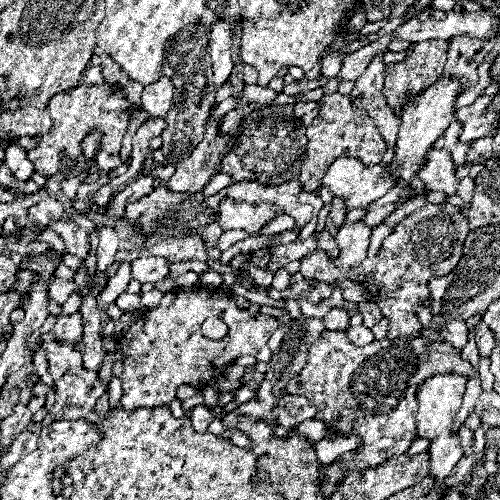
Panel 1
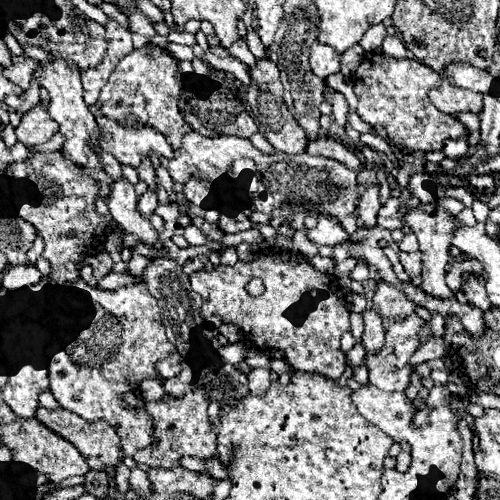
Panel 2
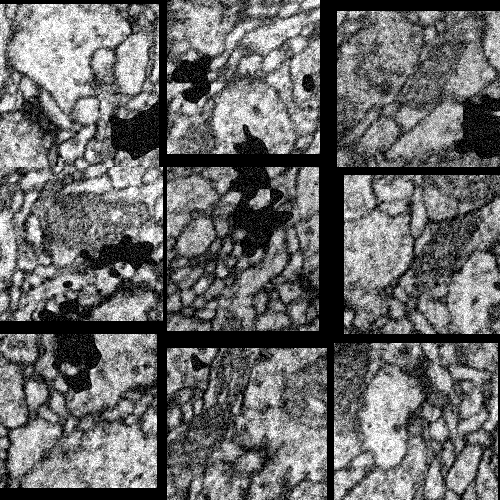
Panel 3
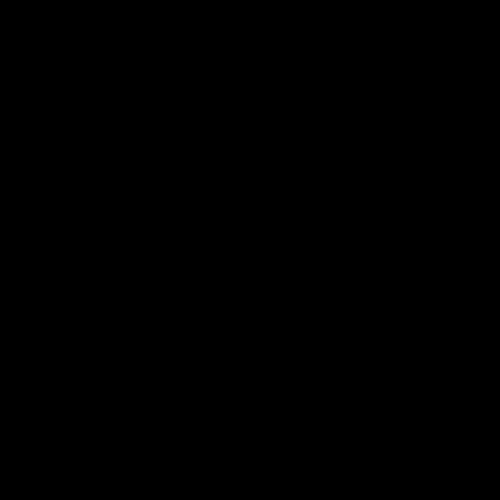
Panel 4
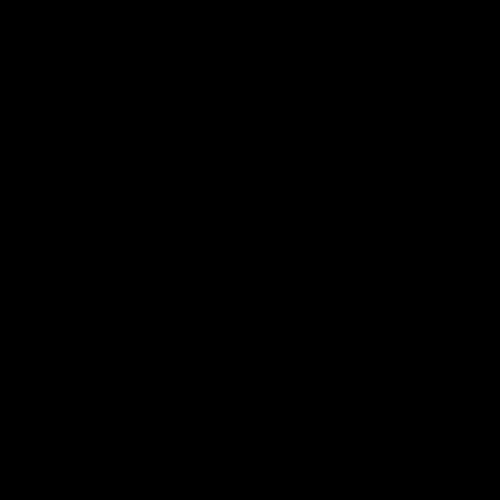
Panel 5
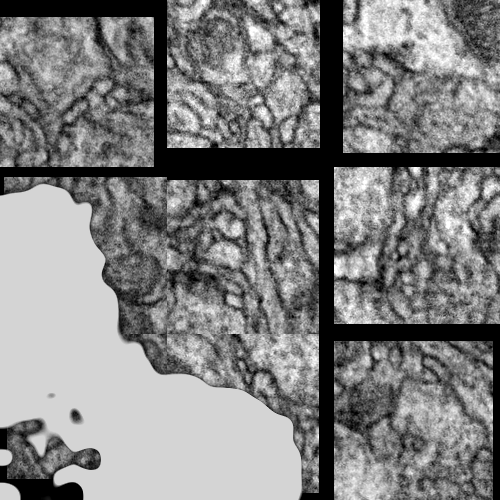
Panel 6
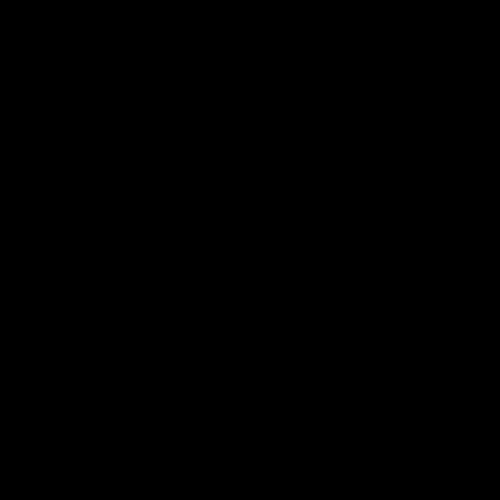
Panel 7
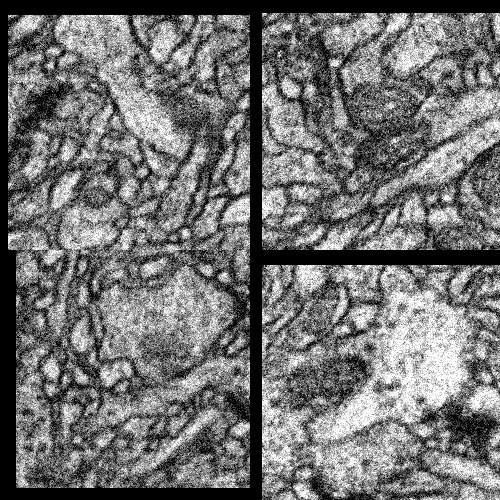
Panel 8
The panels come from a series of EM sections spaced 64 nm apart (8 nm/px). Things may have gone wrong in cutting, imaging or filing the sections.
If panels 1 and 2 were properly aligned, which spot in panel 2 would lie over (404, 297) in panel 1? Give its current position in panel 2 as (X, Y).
(67, 246)

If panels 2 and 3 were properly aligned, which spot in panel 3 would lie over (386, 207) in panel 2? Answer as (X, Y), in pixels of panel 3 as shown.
(24, 246)

